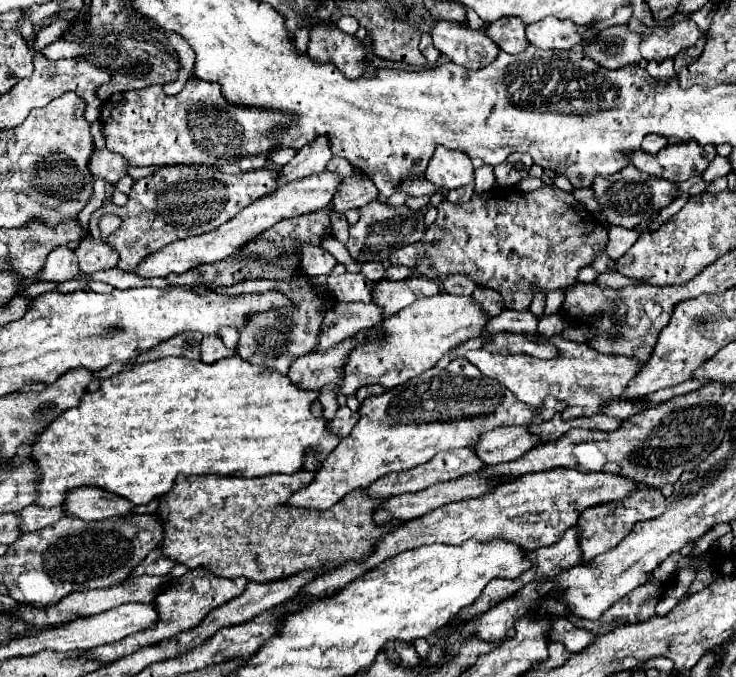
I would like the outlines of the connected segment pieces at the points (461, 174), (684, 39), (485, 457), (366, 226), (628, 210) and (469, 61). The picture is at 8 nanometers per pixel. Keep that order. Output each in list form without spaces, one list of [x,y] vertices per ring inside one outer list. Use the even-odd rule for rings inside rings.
[[[436,147],[432,161],[426,169],[426,179],[442,189],[458,189],[474,181],[474,167],[470,157],[462,151],[452,151],[448,147]]]
[[[632,17],[628,21],[628,27],[632,31],[638,31],[644,35],[642,43],[640,43],[640,53],[646,61],[650,61],[650,59],[662,61],[662,59],[674,57],[684,47],[692,47],[704,35],[696,27],[696,23],[692,23],[690,19],[680,19],[678,23],[668,25],[668,27],[658,25],[654,29],[648,29],[648,27],[640,25],[640,21],[636,17]]]
[[[524,425],[496,427],[478,439],[474,451],[486,465],[498,465],[526,455],[538,443],[540,439],[536,439],[536,435],[532,435]]]
[[[376,199],[364,207],[360,207],[360,219],[358,223],[350,225],[350,239],[348,239],[348,253],[354,261],[366,263],[366,261],[388,261],[392,251],[406,247],[410,243],[418,243],[424,237],[424,217],[418,211],[412,211],[408,207],[390,207],[384,201]],[[362,241],[374,241],[376,245],[364,245]]]
[[[632,165],[610,177],[596,177],[592,189],[600,205],[600,213],[596,213],[596,217],[602,219],[606,225],[620,225],[626,229],[634,229],[638,223],[646,221],[652,211],[660,211],[676,197],[676,187],[670,181],[656,179]]]
[[[438,21],[434,27],[434,47],[444,53],[450,61],[466,69],[482,69],[496,59],[500,47],[488,39],[488,23],[482,29],[470,29],[464,23]]]

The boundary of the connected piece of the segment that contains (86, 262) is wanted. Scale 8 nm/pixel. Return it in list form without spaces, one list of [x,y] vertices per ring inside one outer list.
[[[86,237],[80,241],[80,245],[74,249],[74,255],[78,257],[78,265],[82,273],[96,273],[102,269],[112,269],[118,263],[118,253],[112,251],[104,241]]]

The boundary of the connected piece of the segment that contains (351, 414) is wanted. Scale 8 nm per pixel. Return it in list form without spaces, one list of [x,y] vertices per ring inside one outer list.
[[[340,407],[336,411],[336,417],[330,421],[330,427],[332,427],[332,431],[336,431],[336,435],[344,437],[344,435],[348,435],[352,431],[352,427],[358,423],[358,419],[360,419],[360,411]]]

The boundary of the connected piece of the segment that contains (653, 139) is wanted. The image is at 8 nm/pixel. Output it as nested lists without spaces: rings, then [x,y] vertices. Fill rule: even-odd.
[[[646,135],[644,141],[642,141],[644,153],[650,153],[650,155],[656,155],[666,145],[668,145],[668,139],[666,137],[660,137],[660,135]]]

